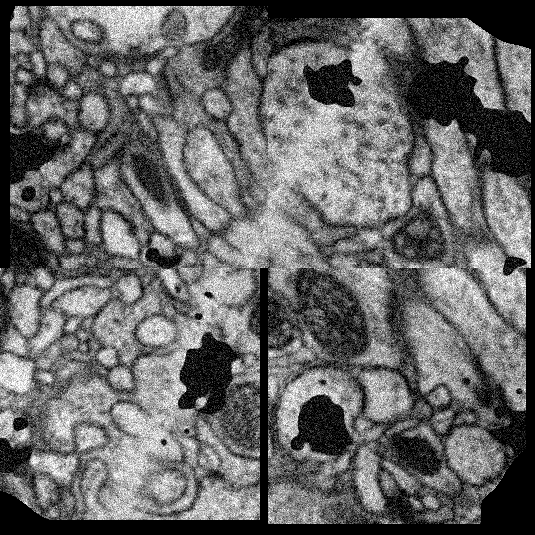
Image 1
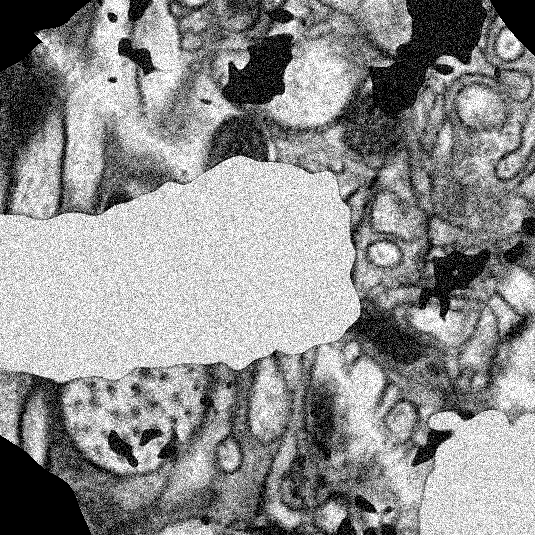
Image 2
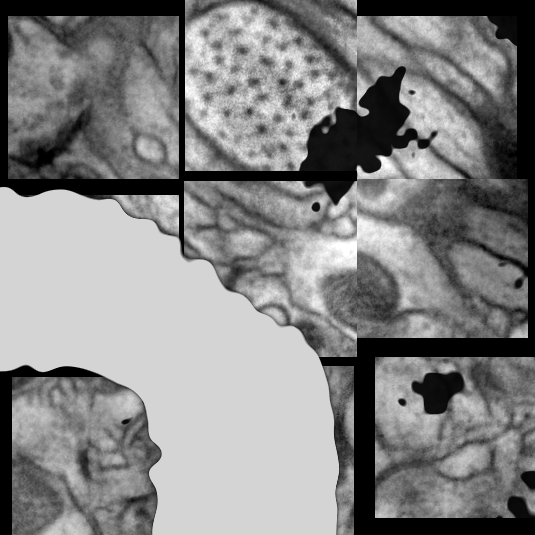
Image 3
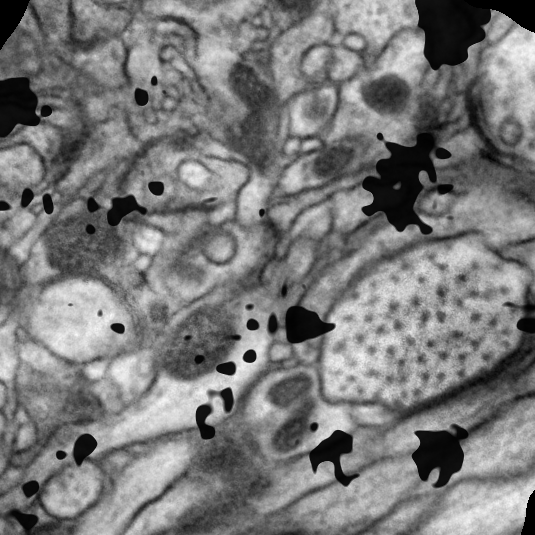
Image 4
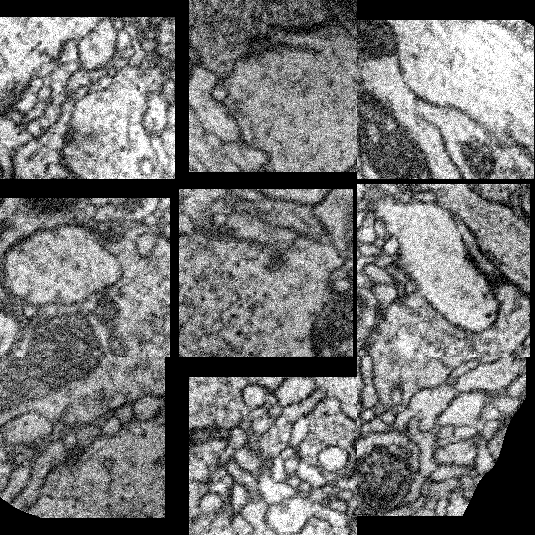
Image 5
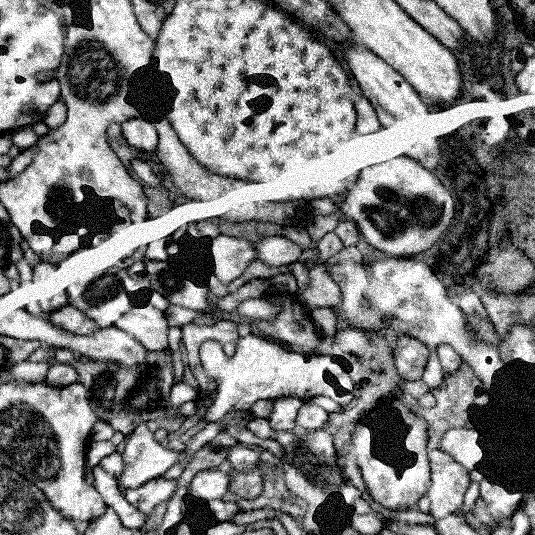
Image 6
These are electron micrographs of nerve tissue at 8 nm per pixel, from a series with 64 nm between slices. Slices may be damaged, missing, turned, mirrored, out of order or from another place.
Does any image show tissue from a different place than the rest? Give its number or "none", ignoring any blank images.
5

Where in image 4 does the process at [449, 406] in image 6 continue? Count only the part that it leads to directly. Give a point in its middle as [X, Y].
[48, 408]

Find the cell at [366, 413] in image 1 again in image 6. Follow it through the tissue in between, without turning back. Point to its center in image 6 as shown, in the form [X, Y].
[411, 355]

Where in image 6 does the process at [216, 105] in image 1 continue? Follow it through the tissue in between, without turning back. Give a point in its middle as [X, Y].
[142, 135]

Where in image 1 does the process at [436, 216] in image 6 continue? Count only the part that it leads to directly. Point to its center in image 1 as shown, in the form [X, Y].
[420, 246]

